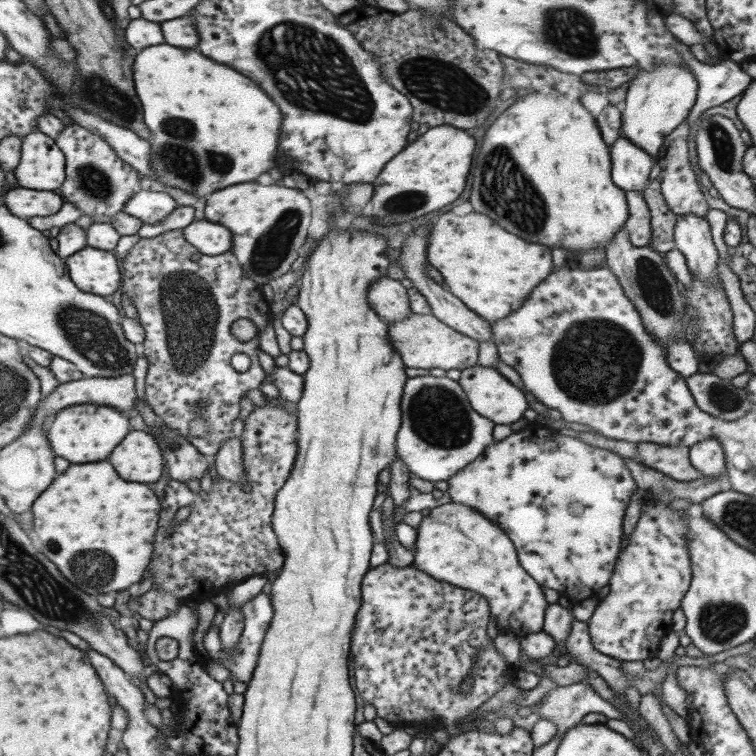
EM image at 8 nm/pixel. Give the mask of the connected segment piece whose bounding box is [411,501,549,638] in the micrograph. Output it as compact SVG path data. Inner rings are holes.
M451 501L431 509L430 512L416 528L416 553L411 566L461 589L482 592L482 595L488 599L489 617L494 617L498 632L513 632L518 638L522 638L542 631L544 615L549 603L542 592L543 586L522 568L508 533L504 533L500 525L492 523L492 520L476 509L462 503Z

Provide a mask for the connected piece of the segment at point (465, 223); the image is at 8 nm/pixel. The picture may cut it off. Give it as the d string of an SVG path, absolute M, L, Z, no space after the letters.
M452 211L441 214L428 240L427 261L444 276L446 289L470 311L490 322L518 311L554 268L546 246L528 244L476 212L464 216Z

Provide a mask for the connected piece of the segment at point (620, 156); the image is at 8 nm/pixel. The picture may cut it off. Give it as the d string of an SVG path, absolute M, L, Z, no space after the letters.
M619 136L611 149L611 179L625 192L638 192L649 182L654 157Z

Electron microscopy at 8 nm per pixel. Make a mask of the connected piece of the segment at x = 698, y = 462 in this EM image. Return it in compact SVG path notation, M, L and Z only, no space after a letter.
M708 437L689 448L692 466L705 477L718 477L727 470L724 447L716 437Z

